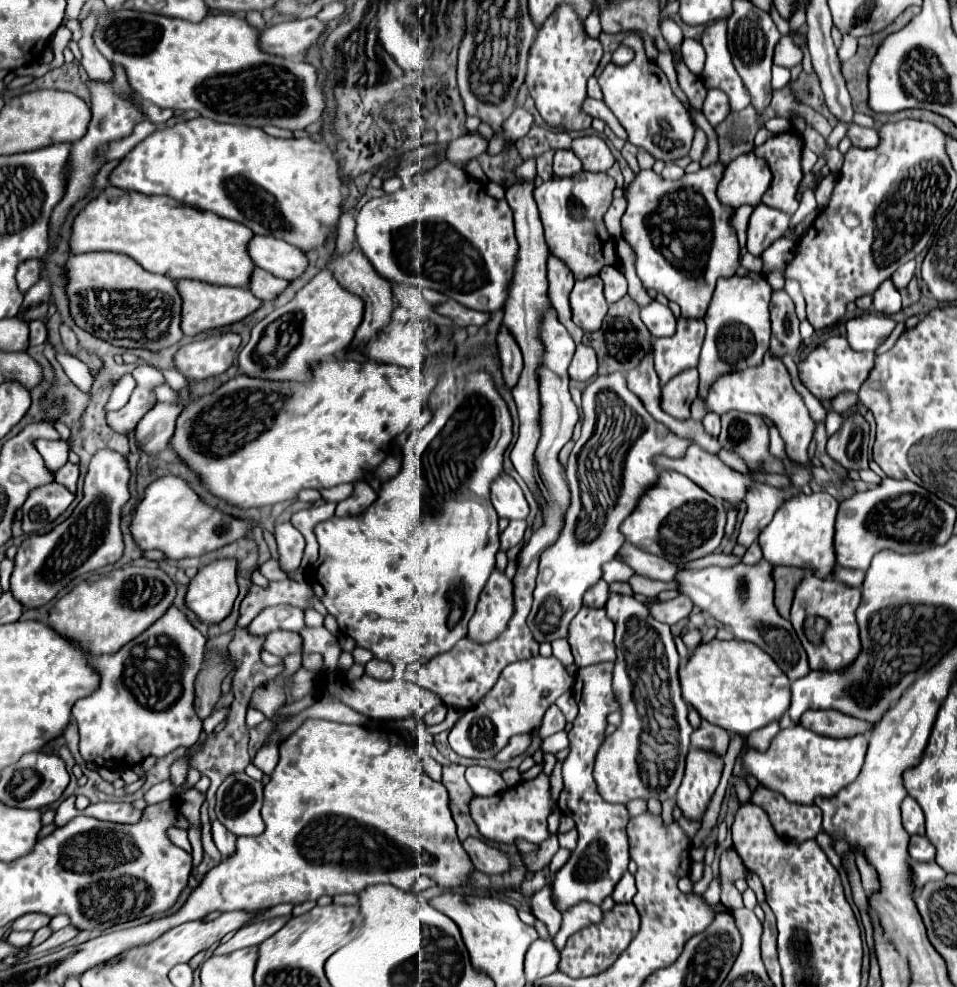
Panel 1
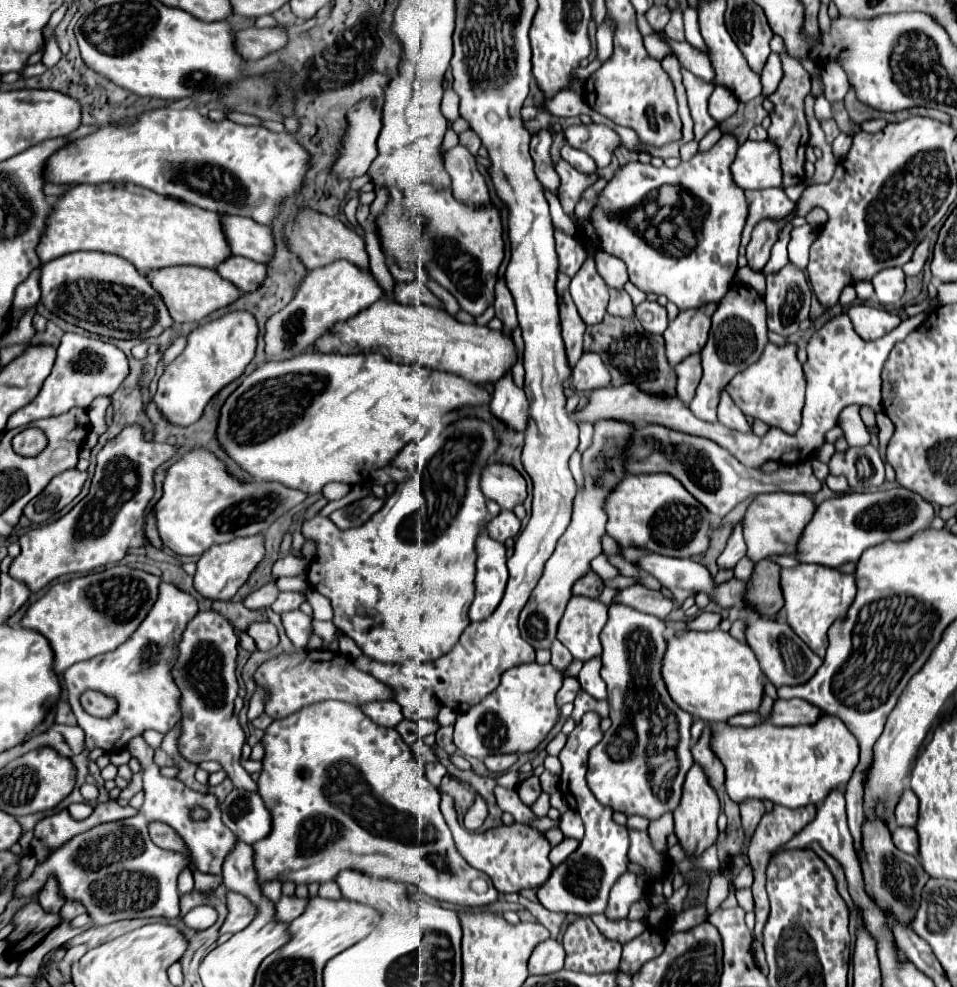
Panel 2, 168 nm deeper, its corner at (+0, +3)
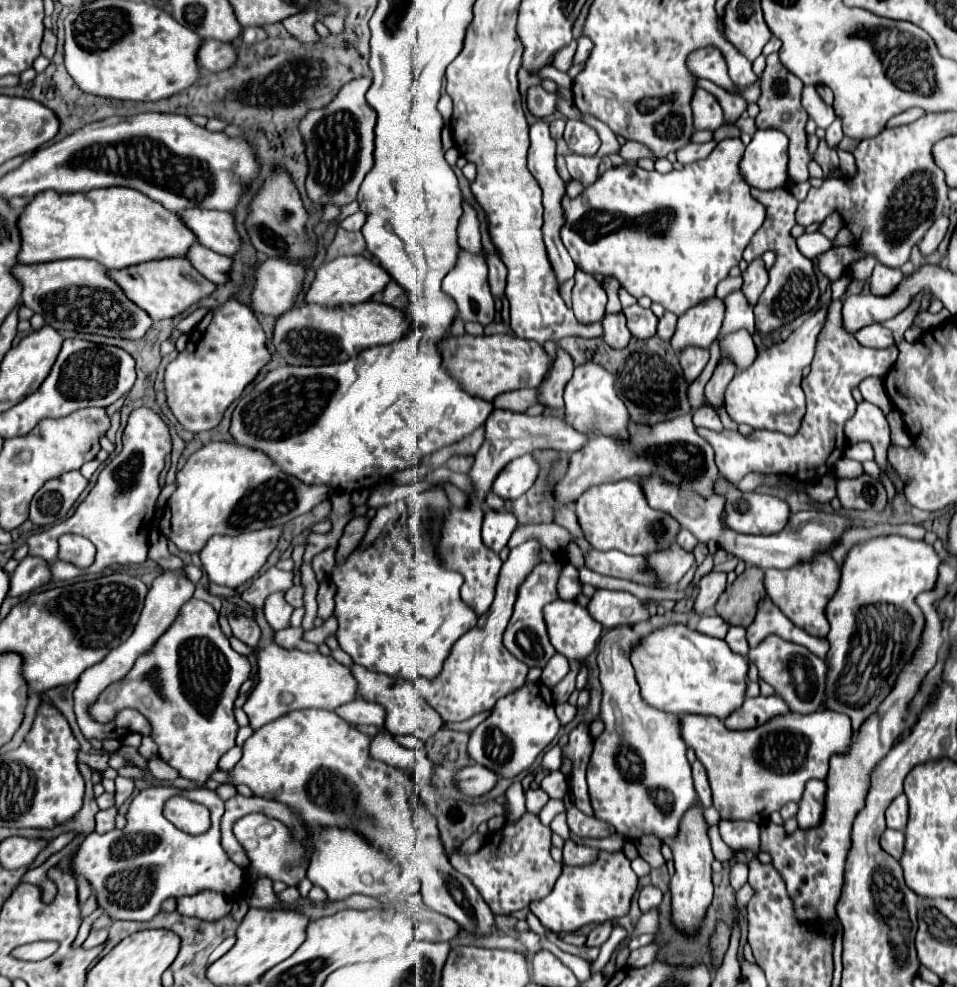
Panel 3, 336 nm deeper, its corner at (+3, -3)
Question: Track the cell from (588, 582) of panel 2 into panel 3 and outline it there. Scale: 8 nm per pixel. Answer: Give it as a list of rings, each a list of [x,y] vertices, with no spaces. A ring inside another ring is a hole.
[[[566,565],[560,577],[560,587],[558,587],[558,595],[560,599],[576,599],[582,593],[582,583],[578,577],[578,569],[574,565]]]

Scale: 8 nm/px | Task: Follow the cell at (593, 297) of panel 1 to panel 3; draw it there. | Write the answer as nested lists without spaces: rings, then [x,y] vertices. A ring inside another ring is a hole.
[[[576,269],[574,275],[574,289],[572,289],[572,311],[576,319],[584,325],[598,323],[606,311],[606,293],[602,285],[582,269]]]

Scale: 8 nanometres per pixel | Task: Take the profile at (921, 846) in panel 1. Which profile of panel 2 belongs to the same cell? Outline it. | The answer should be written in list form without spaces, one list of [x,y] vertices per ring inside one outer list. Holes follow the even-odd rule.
[[[893,827],[891,837],[893,837],[893,843],[897,849],[901,849],[903,853],[909,853],[909,855],[917,855],[919,837],[913,827]]]

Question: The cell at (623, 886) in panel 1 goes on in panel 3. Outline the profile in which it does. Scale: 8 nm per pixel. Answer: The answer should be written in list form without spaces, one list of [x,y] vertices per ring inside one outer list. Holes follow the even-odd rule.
[[[606,921],[606,923],[596,925],[596,927],[590,931],[586,945],[596,945],[596,947],[600,947],[600,945],[610,937],[612,927],[614,927],[614,923],[612,923],[612,921]]]

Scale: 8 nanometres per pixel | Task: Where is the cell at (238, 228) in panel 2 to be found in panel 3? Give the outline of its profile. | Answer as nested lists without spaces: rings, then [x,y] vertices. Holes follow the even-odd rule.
[[[192,209],[184,211],[182,219],[192,227],[192,231],[196,231],[200,245],[226,257],[234,257],[242,249],[242,237],[238,235],[232,213]]]

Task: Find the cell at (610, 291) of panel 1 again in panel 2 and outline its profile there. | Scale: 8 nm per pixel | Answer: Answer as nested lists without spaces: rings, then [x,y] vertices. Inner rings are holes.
[[[611,289],[611,301],[609,301],[607,313],[609,315],[615,315],[615,317],[631,317],[633,315],[631,297],[623,289],[621,291]]]

